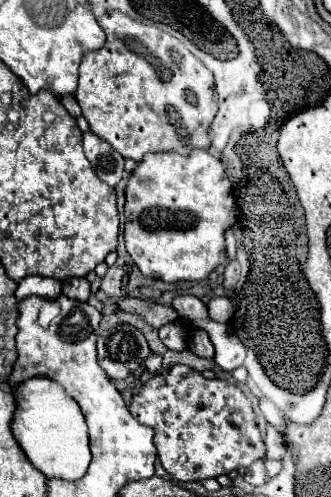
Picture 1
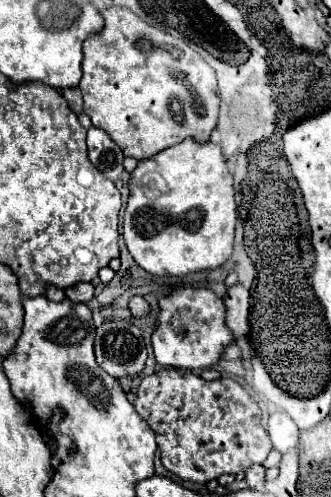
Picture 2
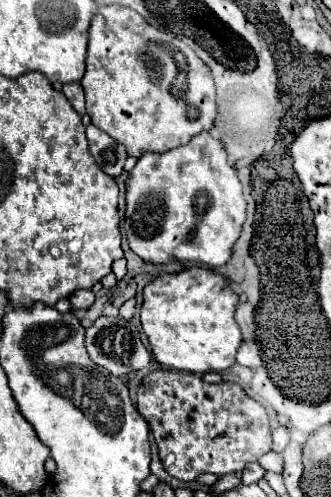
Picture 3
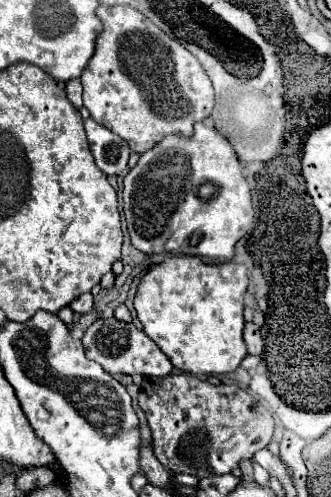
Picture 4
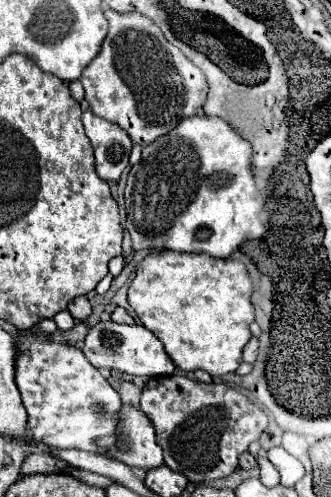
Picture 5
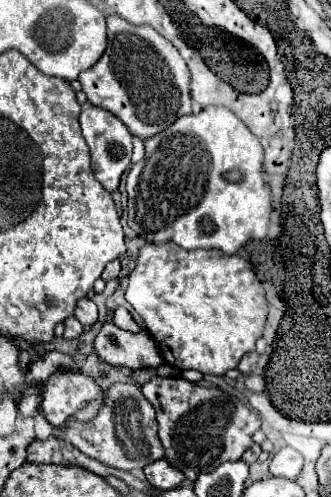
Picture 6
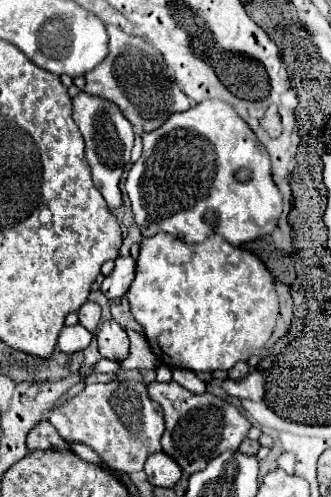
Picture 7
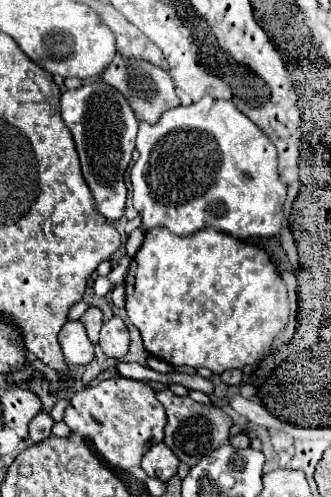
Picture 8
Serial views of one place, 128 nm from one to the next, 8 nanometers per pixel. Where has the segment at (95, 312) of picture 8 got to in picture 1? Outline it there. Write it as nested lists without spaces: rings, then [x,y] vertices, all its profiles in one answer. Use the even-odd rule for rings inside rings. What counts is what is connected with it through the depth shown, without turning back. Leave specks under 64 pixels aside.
[[[72,278],[62,282],[62,294],[72,300],[86,302],[90,296],[90,282],[86,278]]]

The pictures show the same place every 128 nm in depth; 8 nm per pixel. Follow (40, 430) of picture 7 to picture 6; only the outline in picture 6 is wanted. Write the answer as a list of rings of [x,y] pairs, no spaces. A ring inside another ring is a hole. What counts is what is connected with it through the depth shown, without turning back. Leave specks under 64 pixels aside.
[[[50,436],[46,440],[34,440],[28,444],[28,458],[26,462],[34,462],[34,464],[64,464],[64,466],[80,466],[86,468],[98,476],[108,478],[110,474],[114,474],[114,468],[108,468],[104,464],[100,464],[98,460],[92,460],[90,456],[82,454],[78,448],[72,448],[72,444],[68,444],[62,438]]]

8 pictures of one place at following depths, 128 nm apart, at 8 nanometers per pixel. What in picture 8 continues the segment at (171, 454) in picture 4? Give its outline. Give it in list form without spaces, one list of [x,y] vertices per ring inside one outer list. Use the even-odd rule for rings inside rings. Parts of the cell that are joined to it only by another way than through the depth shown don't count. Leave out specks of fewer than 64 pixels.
[[[170,390],[158,392],[158,400],[164,404],[166,414],[168,414],[168,422],[164,428],[164,442],[184,464],[188,464],[188,466],[198,464],[200,458],[204,458],[210,450],[218,448],[220,444],[224,444],[230,438],[232,420],[220,408],[198,404],[190,396],[176,396]]]

